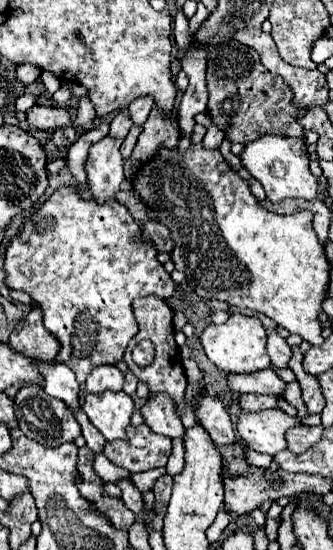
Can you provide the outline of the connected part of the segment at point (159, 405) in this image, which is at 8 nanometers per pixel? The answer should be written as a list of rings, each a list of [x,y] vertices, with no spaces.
[[[165,394],[149,396],[141,414],[153,432],[163,434],[167,438],[181,438],[183,440],[185,428],[181,424],[181,418],[177,418],[177,414],[175,414],[173,402]]]

